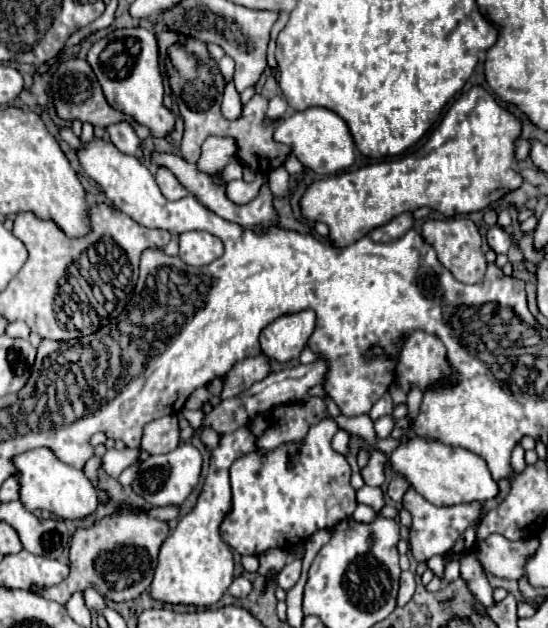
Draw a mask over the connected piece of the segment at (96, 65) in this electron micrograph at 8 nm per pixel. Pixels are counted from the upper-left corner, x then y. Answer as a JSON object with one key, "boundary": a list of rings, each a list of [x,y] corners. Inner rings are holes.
{"boundary":[[[114,29],[100,37],[88,51],[88,63],[102,85],[106,101],[122,113],[146,125],[154,137],[166,137],[174,129],[174,113],[162,105],[164,79],[158,63],[158,41],[150,29]]]}

